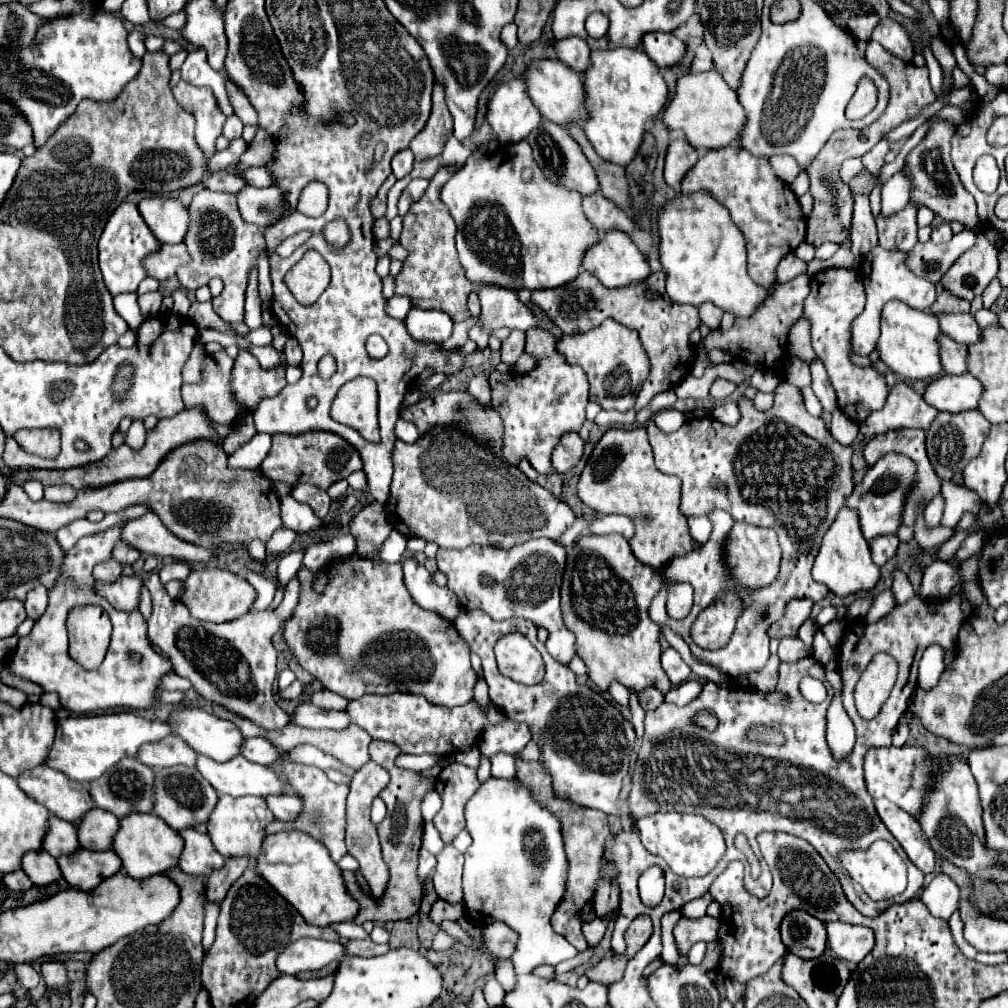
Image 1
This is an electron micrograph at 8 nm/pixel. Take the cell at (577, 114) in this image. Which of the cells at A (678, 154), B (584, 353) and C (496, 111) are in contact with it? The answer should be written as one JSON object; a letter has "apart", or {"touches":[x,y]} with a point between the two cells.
{"A":"apart","B":"apart","C":{"touches":[529,96]}}

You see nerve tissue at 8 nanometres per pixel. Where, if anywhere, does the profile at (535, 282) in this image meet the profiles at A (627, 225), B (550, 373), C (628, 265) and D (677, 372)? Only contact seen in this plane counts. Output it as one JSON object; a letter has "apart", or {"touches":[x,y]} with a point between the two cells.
{"A":{"touches":[587,218]},"B":"apart","C":{"touches":[587,250]},"D":{"touches":[557,286]}}

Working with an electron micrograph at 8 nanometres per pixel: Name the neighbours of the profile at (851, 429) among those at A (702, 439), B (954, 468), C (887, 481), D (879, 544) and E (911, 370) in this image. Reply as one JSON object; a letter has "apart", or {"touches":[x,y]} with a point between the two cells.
{"A":{"touches":[835,438]},"B":"apart","C":"apart","D":"apart","E":"apart"}

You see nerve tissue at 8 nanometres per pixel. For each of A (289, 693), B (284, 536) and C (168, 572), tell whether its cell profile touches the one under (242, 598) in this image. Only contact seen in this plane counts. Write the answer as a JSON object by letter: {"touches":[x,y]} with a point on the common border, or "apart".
{"A":"apart","B":"apart","C":{"touches":[189,574]}}

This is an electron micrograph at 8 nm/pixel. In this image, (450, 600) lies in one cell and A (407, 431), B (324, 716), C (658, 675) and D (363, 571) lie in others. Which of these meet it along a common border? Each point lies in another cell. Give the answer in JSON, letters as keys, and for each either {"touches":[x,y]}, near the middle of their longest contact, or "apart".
{"A":"apart","B":"apart","C":"apart","D":{"touches":[415,600]}}

